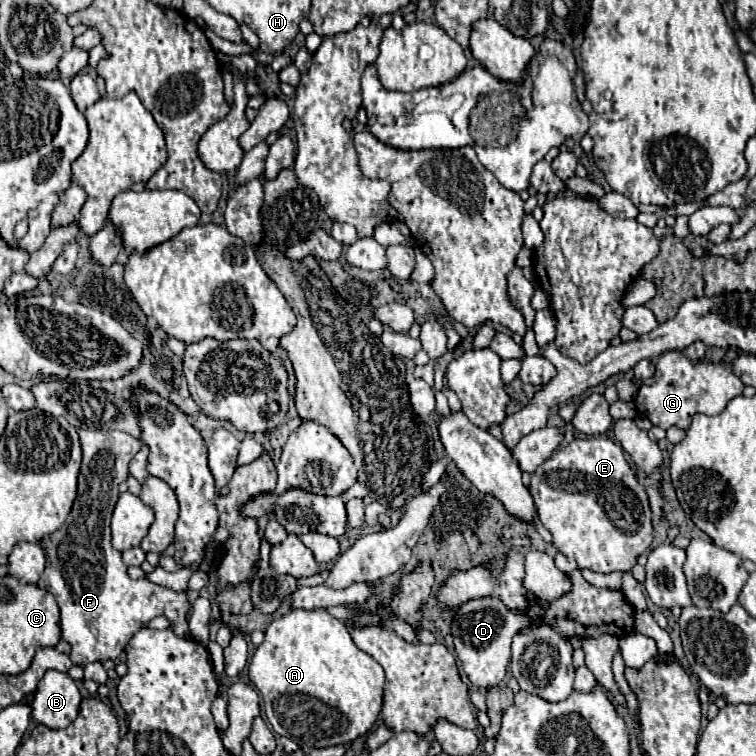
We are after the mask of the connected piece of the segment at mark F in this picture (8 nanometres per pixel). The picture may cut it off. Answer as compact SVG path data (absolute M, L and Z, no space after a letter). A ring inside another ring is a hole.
M79 430L81 438L81 448L83 448L83 464L81 464L81 474L79 474L79 488L77 488L77 500L65 520L65 524L53 534L57 542L47 540L47 536L41 540L41 546L47 556L45 572L41 580L37 582L39 588L47 590L49 594L55 596L59 610L61 610L61 638L71 644L71 660L73 664L85 666L89 662L97 660L115 660L131 640L135 632L139 632L151 618L155 616L165 616L171 622L171 630L181 636L189 638L189 628L187 628L187 614L191 610L187 592L175 592L171 588L153 584L149 580L133 580L127 574L127 566L121 560L121 552L111 546L111 530L109 530L109 520L115 508L115 502L119 498L119 484L127 480L129 476L129 462L131 458L141 450L141 440L135 436L129 436L119 430Z

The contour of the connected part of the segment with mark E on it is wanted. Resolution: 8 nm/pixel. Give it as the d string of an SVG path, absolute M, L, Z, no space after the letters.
M607 436L577 438L569 446L559 448L549 460L545 460L537 472L531 474L529 492L535 500L541 524L553 534L555 548L567 558L577 560L579 568L593 572L629 572L637 558L651 546L653 526L651 509L645 488L637 482L623 448Z

